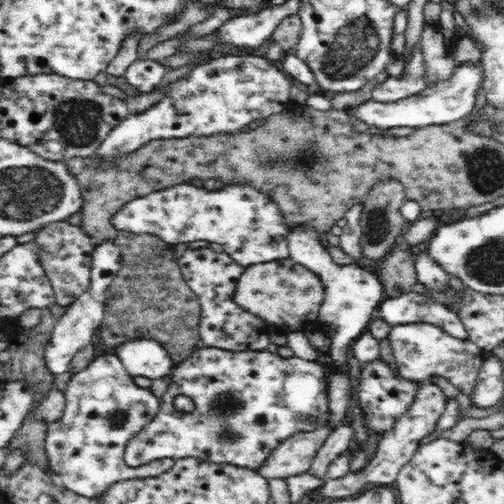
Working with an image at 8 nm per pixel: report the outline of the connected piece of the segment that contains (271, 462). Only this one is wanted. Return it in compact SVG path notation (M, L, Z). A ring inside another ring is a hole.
M328 424L310 432L293 434L268 453L254 468L255 473L268 481L286 480L304 474L335 428Z

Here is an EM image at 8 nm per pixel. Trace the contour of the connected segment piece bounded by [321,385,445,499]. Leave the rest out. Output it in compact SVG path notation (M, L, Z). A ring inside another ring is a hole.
M422 385L416 388L413 401L406 410L396 418L392 426L382 434L378 442L376 454L363 469L349 472L338 480L328 479L322 486L323 496L343 499L344 497L356 496L368 486L391 488L398 480L400 470L404 468L419 452L420 447L430 436L434 436L440 425L440 420L445 407L443 390L437 385Z

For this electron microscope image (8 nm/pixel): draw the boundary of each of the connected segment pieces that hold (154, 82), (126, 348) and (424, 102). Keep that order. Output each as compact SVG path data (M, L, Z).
M140 59L126 70L125 77L128 84L132 84L140 95L144 95L154 92L158 86L164 84L166 72L167 69L161 63L151 59Z
M150 339L126 342L116 349L116 356L133 377L143 376L151 381L166 378L176 365L164 347Z
M476 64L457 66L454 76L450 80L438 82L415 94L411 98L381 105L372 100L362 104L358 110L353 110L351 117L357 116L364 120L370 127L380 130L391 128L411 128L420 129L430 125L440 125L461 121L462 118L471 114L475 106L475 94L478 86L482 82L482 65Z

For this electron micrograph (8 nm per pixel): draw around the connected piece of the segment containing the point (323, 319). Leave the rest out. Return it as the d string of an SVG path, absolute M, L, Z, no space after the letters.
M299 222L291 226L288 238L289 256L294 261L320 273L327 286L327 297L317 317L318 328L330 336L332 345L330 356L337 368L348 369L346 365L346 347L367 332L368 326L376 314L377 305L384 298L385 290L379 277L356 263L341 266L334 260L327 248L322 246L318 228L308 222Z

